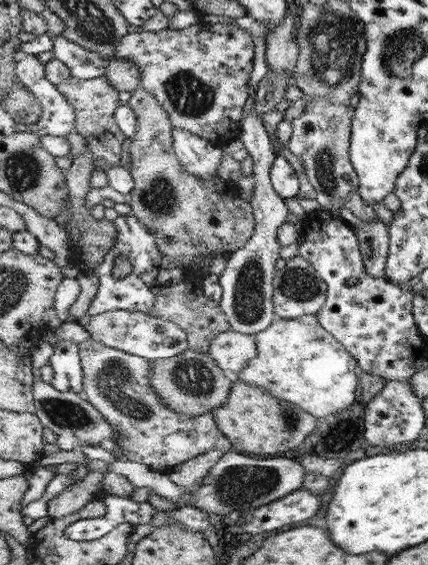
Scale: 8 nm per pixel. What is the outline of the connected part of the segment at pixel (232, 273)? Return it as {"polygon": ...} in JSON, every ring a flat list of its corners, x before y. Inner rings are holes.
{"polygon":[[254,108,242,117,241,134,239,140,246,146,248,155,253,159,252,176,255,180,253,196,250,199,254,210,254,231,252,237,243,248,226,256,226,269,218,276,223,296,220,305,231,322,232,332,256,336,272,327,277,317,273,305,273,276,275,276,275,262,279,258,278,230,286,223,289,210,283,202,284,197,272,187,271,170,275,162,273,143,261,121,261,114]]}

